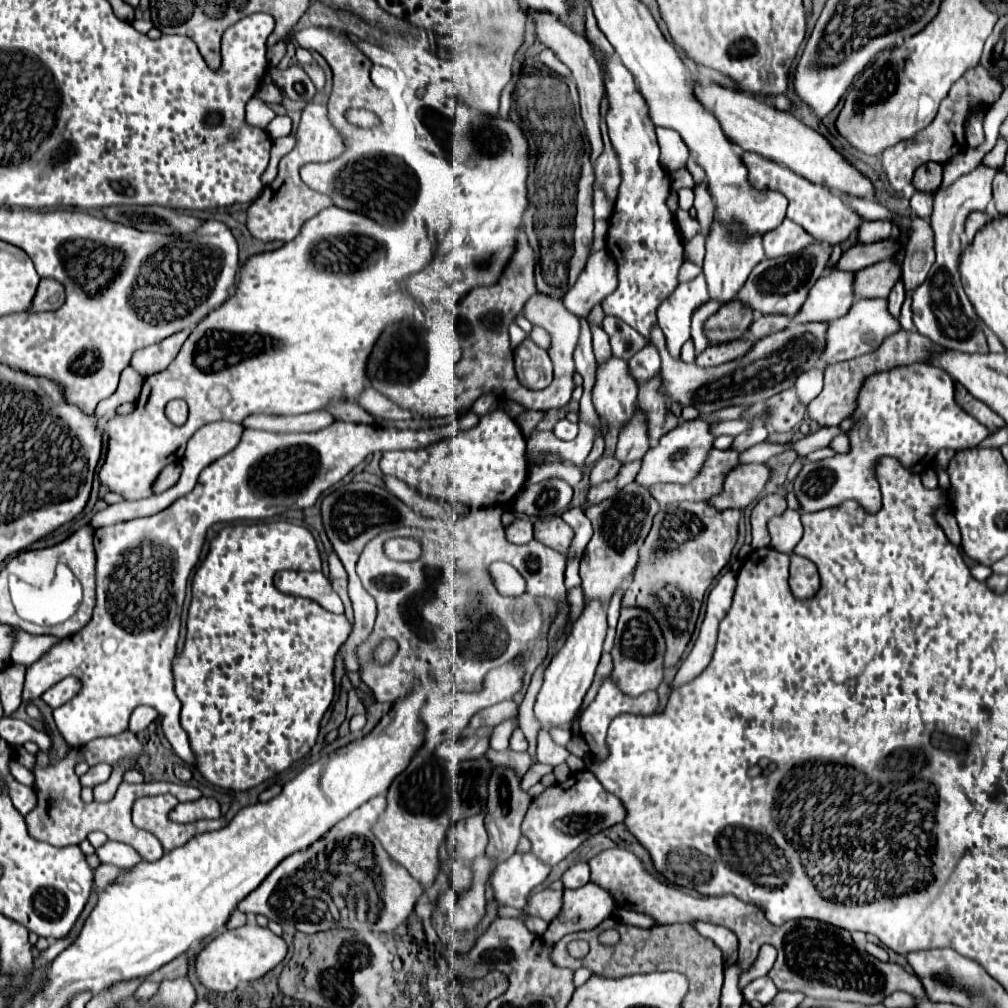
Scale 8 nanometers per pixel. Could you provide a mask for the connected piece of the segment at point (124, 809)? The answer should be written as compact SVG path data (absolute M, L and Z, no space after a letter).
M68 752L66 758L54 766L46 766L46 768L36 766L34 768L34 776L36 776L34 790L38 796L38 806L26 816L30 834L34 838L44 840L54 846L68 846L68 844L80 844L88 836L88 832L100 830L108 836L108 840L116 840L116 842L124 842L124 844L132 846L144 860L150 860L150 862L158 860L164 854L160 842L146 830L138 830L132 824L134 802L142 796L156 796L156 794L165 793L176 796L180 802L192 802L192 800L198 800L202 796L202 792L186 783L151 782L134 785L122 781L114 797L106 804L100 804L100 802L84 804L80 798L80 780L74 772L78 756L80 756L80 752Z

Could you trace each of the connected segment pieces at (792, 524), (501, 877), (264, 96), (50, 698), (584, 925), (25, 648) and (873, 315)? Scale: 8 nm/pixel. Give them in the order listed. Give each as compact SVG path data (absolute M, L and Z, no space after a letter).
M786 508L786 514L778 514L768 522L770 532L770 546L778 552L790 554L794 546L802 538L802 524L800 524L800 512Z
M532 852L510 856L490 874L494 900L502 906L512 906L516 900L526 900L526 896L546 880L548 872L550 866L540 862Z
M273 83L260 86L255 96L267 104L281 104L282 102L280 89Z
M72 676L56 682L48 692L42 694L42 700L50 706L50 708L58 708L62 704L66 704L72 696L76 696L80 690L80 682Z
M592 882L576 890L564 890L562 908L542 934L542 942L552 946L566 934L596 928L604 918L612 914L614 906L616 904L606 894L606 890Z
M16 630L16 646L12 646L12 660L30 666L56 642L56 636L32 636L24 630Z
M884 298L858 300L852 304L852 310L848 310L848 314L844 314L844 318L836 318L830 322L828 334L826 334L826 350L820 358L820 366L826 368L828 364L868 354L868 352L876 350L886 336L896 334L898 330L902 330L902 326L900 326L900 320L890 314L888 300L884 300Z

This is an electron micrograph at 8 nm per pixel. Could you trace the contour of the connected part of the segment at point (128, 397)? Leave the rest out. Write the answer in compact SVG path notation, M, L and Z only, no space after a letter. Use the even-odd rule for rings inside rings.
M130 366L124 368L122 370L122 376L120 376L118 390L114 392L114 396L110 396L108 400L104 400L104 402L98 404L95 409L95 415L100 418L109 410L114 410L116 406L120 406L124 402L134 402L140 396L142 382L144 382L144 378L138 372L134 372Z

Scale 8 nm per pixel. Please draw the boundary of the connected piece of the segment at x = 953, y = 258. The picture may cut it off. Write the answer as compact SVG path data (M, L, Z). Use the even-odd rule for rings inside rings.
M980 164L970 174L958 178L950 188L938 190L934 194L934 214L932 214L932 230L934 230L934 250L936 262L928 272L928 280L916 288L912 312L914 312L914 326L920 334L930 338L934 344L960 350L960 352L988 352L986 336L982 332L982 320L974 312L968 296L964 294L960 274L958 274L958 260L962 254L960 234L964 232L964 220L972 210L986 210L986 204L992 198L992 180L996 170Z

